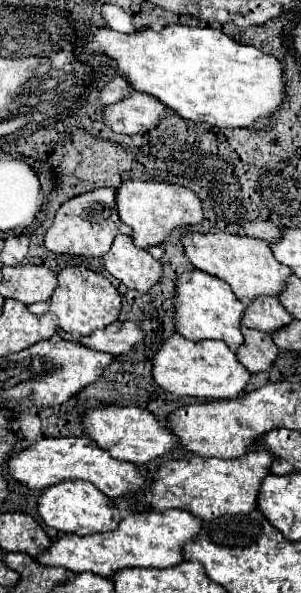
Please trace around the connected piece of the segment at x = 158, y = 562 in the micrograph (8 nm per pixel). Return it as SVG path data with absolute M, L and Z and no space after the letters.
M148 510L134 512L126 516L114 532L90 534L90 536L74 536L66 534L60 540L52 542L52 546L38 556L40 564L46 566L62 566L70 572L94 572L100 576L112 576L124 568L172 568L184 562L182 548L198 536L202 530L202 520L186 510Z

